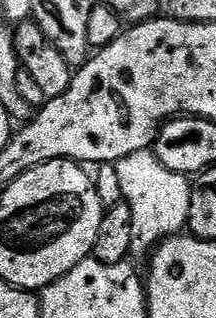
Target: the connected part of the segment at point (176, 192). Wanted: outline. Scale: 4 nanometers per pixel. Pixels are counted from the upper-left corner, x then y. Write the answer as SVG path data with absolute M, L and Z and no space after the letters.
M152 148L140 149L115 162L120 196L131 207L131 247L134 258L152 254L166 237L178 236L188 226L192 182L184 173L167 171Z

